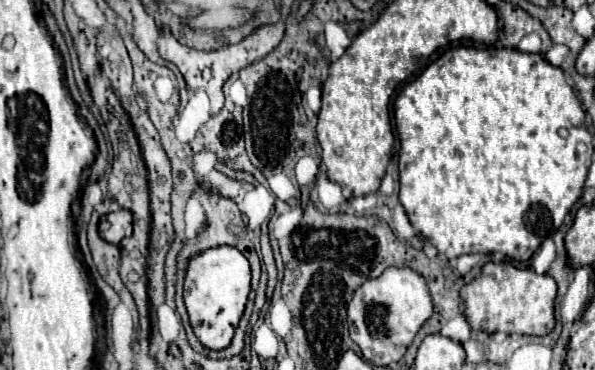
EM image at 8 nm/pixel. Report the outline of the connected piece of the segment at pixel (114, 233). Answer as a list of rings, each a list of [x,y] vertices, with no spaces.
[[[126,209],[108,213],[100,219],[100,237],[112,245],[120,245],[122,239],[132,235],[132,213]]]

